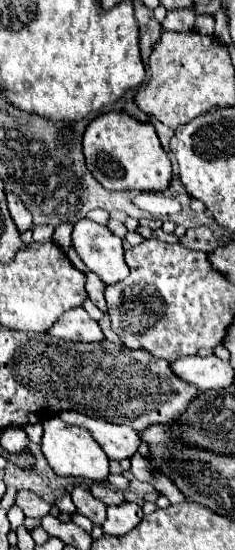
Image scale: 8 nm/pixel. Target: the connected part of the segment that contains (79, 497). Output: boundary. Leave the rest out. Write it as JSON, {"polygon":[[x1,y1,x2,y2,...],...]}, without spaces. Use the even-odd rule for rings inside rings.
{"polygon":[[75,487,71,491,73,503,77,507,77,511,85,517,89,517,93,521,93,525,103,525,105,523,105,513,107,513,107,505,99,499,95,499,87,489,83,487]]}

